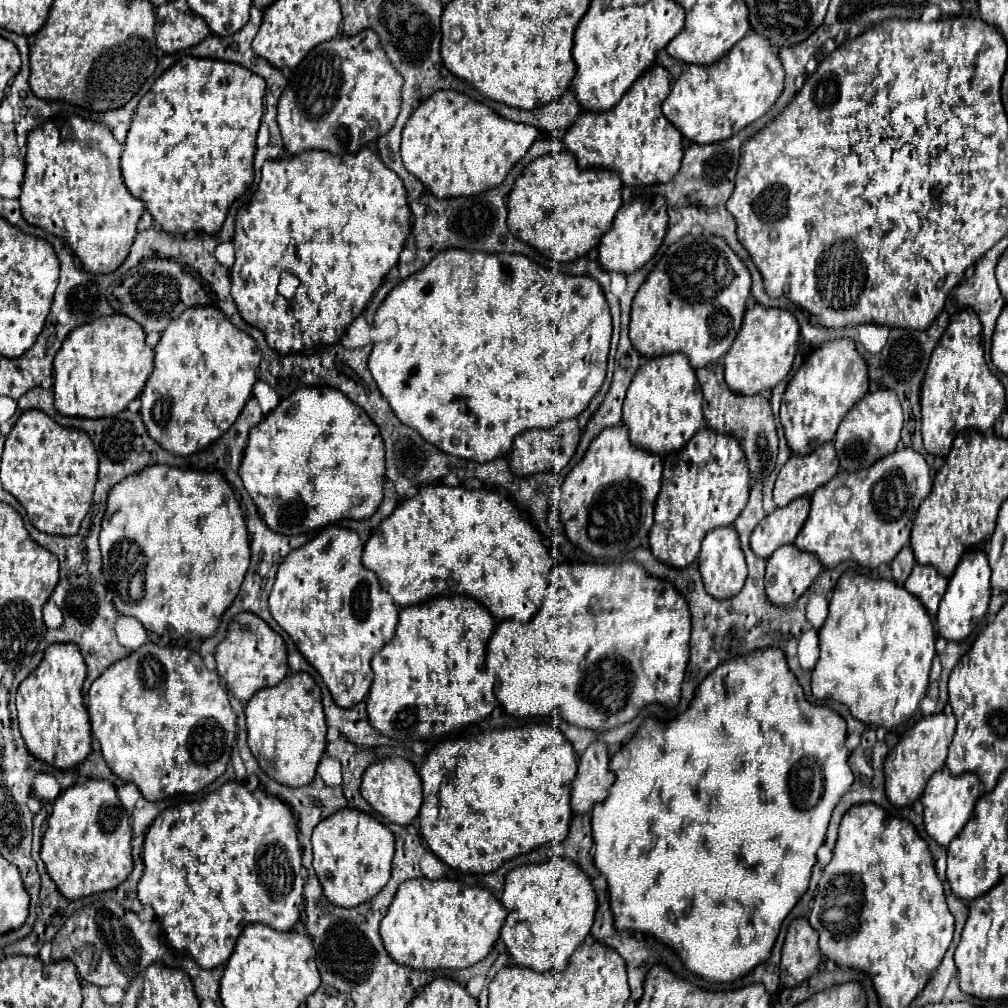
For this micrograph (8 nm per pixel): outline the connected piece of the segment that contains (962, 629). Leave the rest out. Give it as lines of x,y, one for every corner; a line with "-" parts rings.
972,549
964,553
960,559
960,565
956,567
956,573
948,581
948,593
944,593
944,601
940,601
938,609
938,633
948,641
962,641
966,639
980,619
986,615
990,603
990,565
988,557
980,549

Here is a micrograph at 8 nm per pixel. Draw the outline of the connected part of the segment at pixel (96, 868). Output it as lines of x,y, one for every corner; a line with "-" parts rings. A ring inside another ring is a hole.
86,779
64,789
52,803
52,815
48,817
48,827
42,839
40,857
46,865
48,875
68,899
88,897
100,891
110,891
118,887
132,873
132,825
126,809
122,807
116,787
104,779

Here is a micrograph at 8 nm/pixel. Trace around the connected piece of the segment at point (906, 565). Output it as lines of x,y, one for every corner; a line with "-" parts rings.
904,545
900,551
898,551
898,555
894,557
894,561
892,561
892,577
894,577
894,581
898,583
898,585
904,585
904,581
908,579
908,573
912,571
912,565
916,563
916,559
914,559
914,553
912,553
912,547
910,545

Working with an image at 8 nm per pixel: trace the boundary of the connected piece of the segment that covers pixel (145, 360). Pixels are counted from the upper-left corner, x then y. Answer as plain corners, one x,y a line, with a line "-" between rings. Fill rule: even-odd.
122,313
80,325
68,333
60,353
54,357
54,401
58,413
96,419
126,409
140,395
154,367
154,349
144,339
144,329

